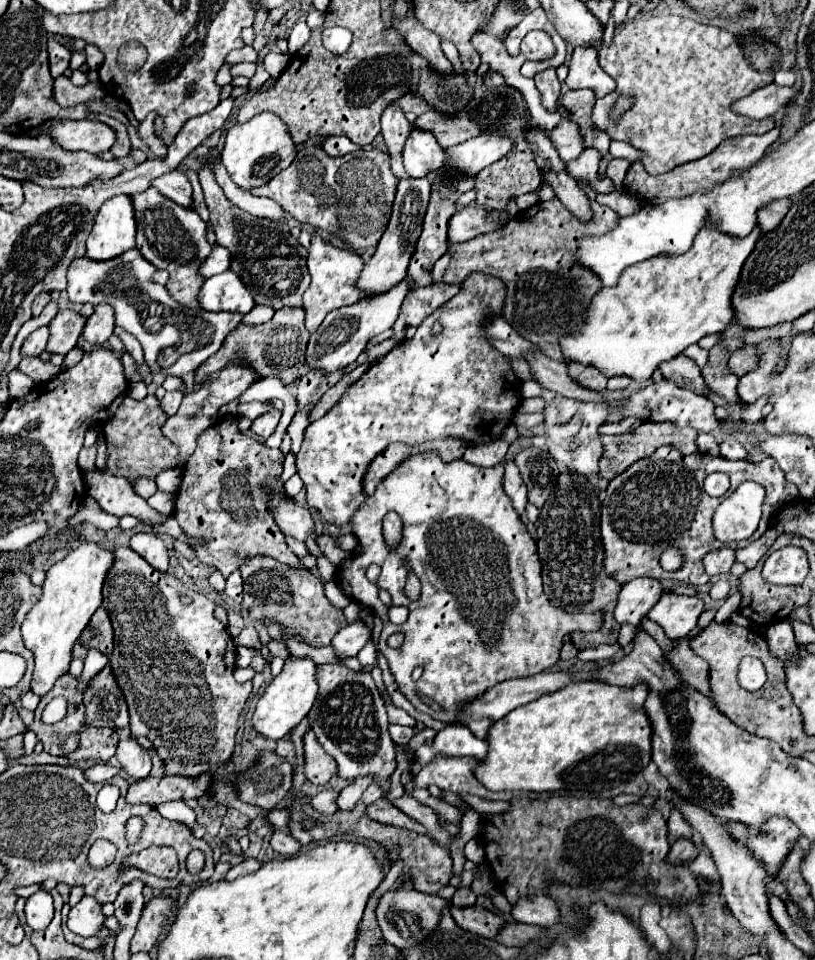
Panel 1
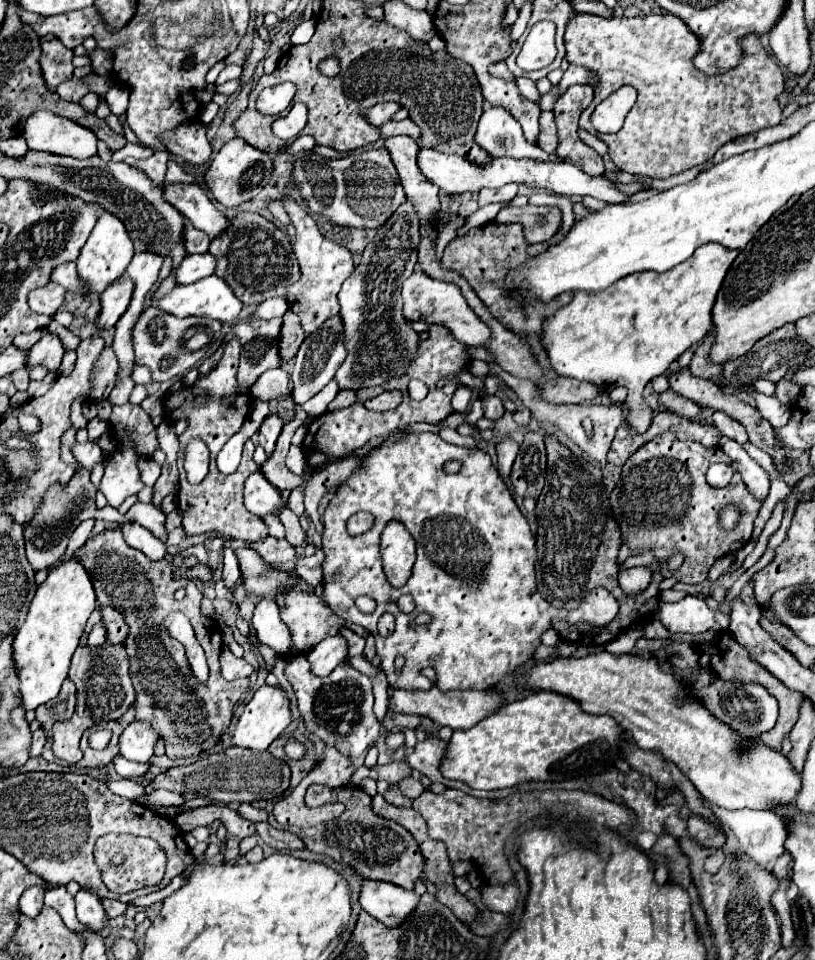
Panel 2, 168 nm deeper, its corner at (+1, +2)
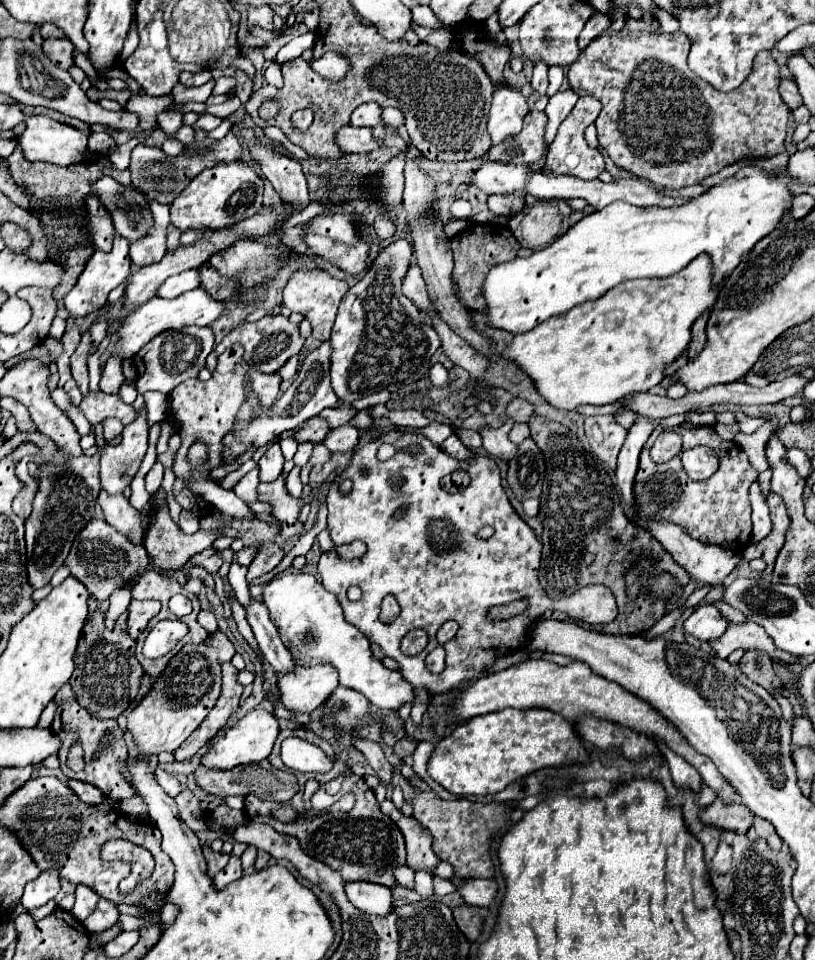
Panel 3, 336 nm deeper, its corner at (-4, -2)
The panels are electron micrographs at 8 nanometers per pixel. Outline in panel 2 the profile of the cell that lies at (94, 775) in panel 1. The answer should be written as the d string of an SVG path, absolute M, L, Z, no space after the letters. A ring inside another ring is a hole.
M116 756L114 768L116 768L116 772L118 772L120 778L142 778L148 772L150 762L148 764L136 764L136 762L124 760L122 756Z

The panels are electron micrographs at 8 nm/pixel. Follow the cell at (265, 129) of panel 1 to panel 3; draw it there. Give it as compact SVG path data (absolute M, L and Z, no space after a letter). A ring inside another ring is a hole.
M233 160L233 162L215 164L211 168L205 168L173 200L173 204L171 204L171 222L181 232L185 232L187 228L193 228L199 234L203 232L203 228L219 230L219 228L243 222L247 218L255 216L263 208L261 206L263 184L265 184L265 176L259 174L259 170L253 162Z

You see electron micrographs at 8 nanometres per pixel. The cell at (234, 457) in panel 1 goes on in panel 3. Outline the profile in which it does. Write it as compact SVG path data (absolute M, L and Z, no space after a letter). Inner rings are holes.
M233 344L233 346L229 346L219 356L217 370L211 374L211 378L207 382L201 382L197 378L191 378L191 380L181 382L169 394L171 396L171 414L177 420L179 436L181 436L181 448L177 450L177 456L175 456L175 462L173 462L173 472L175 472L177 478L181 478L181 480L195 480L195 482L209 480L209 474L207 472L193 472L191 474L189 464L185 462L185 454L187 454L189 446L197 438L205 440L205 444L209 446L209 464L211 464L211 468L217 468L217 466L223 466L225 464L225 460L223 460L223 448L225 448L223 446L223 438L233 430L235 418L237 418L237 414L241 410L241 404L247 400L245 384L251 386L253 394L259 398L261 410L267 412L273 406L273 402L277 400L281 378L277 374L269 374L267 376L267 374L261 374L259 370L251 368L243 360L243 346L241 344Z

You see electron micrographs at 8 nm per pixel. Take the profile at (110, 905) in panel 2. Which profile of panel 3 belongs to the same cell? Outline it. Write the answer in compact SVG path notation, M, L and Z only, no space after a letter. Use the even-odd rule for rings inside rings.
M101 898L97 904L97 910L83 922L83 926L89 932L103 932L103 930L111 928L117 922L117 918L119 918L119 910L115 908L115 904Z

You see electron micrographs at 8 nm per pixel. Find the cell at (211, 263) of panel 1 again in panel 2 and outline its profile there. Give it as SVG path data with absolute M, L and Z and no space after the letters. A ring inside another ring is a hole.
M208 252L204 254L190 254L182 260L182 264L176 268L176 284L192 284L196 280L202 280L210 274L214 274L216 258Z

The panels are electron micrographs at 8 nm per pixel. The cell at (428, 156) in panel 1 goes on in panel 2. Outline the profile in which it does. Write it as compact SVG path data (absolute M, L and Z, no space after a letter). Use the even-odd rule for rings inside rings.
M422 148L418 152L418 166L422 174L436 184L440 190L448 194L464 194L472 192L478 194L482 188L502 188L508 182L516 184L526 184L528 188L542 188L550 190L554 194L564 194L564 196L594 196L598 200L604 200L608 204L614 202L628 202L628 194L620 192L610 180L604 176L588 176L584 174L578 166L572 164L554 164L554 162L538 162L538 160L514 160L514 158L490 158L486 166L476 166L464 158L464 164L460 164L460 156L456 154L442 154L436 150Z

